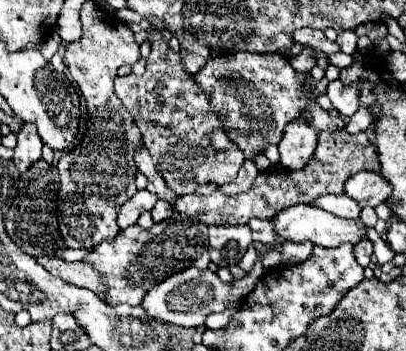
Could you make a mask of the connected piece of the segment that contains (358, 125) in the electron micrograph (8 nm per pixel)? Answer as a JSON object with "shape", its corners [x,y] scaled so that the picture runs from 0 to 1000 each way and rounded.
{"shape":[[[911,302],[911,308],[887,308],[850,362],[857,382],[882,382],[882,376],[901,376],[911,353],[921,353],[926,319],[936,313],[936,302]]]}

